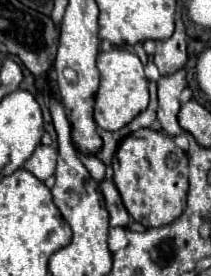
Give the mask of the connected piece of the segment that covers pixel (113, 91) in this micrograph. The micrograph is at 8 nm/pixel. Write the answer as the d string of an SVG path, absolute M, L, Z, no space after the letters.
M112 48L110 52L98 54L100 88L94 94L94 120L102 130L120 130L134 116L144 112L149 104L148 80L140 58L132 52Z

